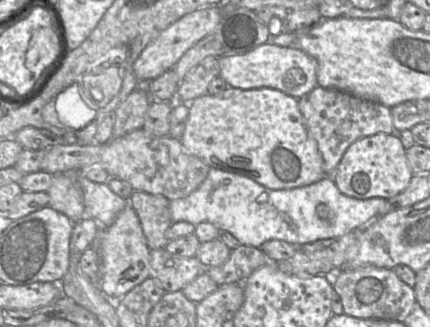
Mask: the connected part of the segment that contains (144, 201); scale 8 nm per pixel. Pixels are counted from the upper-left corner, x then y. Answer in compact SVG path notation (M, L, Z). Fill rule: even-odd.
M133 191L128 201L139 217L149 248L165 248L168 243L166 231L173 223L170 201L143 191Z

